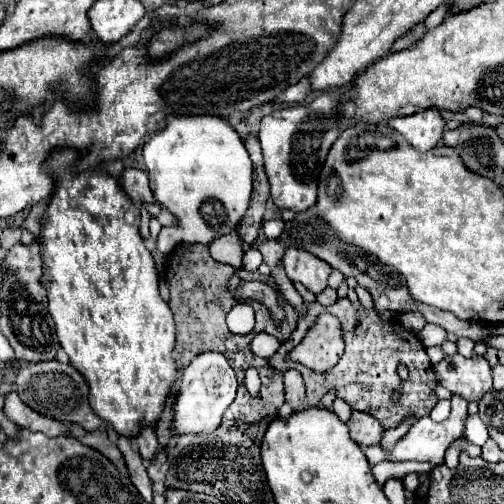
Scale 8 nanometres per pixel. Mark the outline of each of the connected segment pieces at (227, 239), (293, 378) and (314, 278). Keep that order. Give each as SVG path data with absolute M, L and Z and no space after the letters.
M234 228L230 234L224 234L224 236L218 236L216 240L212 240L212 244L208 244L208 248L210 248L210 254L214 260L230 264L234 268L242 266L244 248L240 244L238 228Z
M288 370L284 374L284 386L286 386L286 402L290 402L290 406L296 410L304 400L304 380L300 372Z
M288 248L282 262L284 262L286 276L292 282L304 284L310 292L318 294L328 286L328 276L332 268L324 264L324 260L312 256L310 252L304 252L300 248Z

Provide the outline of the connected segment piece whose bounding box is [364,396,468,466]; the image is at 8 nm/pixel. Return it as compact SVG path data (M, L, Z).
M452 396L452 414L450 414L450 418L448 418L446 422L434 422L434 420L430 420L430 418L418 418L418 420L414 422L414 426L408 430L408 434L402 436L390 452L386 452L380 444L378 444L378 446L368 446L368 448L364 450L368 462L370 462L372 466L378 464L378 462L382 462L382 460L388 460L388 462L406 462L414 460L421 463L429 461L432 462L434 466L442 464L444 462L444 452L448 450L448 446L450 446L456 438L464 436L464 416L468 416L466 404L468 404L468 402L466 402L464 398Z

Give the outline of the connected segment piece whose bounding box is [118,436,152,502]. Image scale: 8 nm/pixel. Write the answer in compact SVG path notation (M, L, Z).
M120 436L120 438L118 438L118 448L120 448L120 452L124 454L126 466L128 466L128 470L130 470L130 480L132 480L132 484L138 488L138 492L142 494L142 498L144 498L146 502L152 502L152 484L150 484L150 478L148 478L148 474L146 474L144 460L142 460L140 454L132 448L130 438Z

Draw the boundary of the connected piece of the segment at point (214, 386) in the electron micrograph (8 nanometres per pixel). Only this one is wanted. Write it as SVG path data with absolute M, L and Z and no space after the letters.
M220 352L198 354L182 372L174 402L172 432L176 436L216 432L222 422L222 414L232 404L234 396L236 396L236 376L228 360Z

